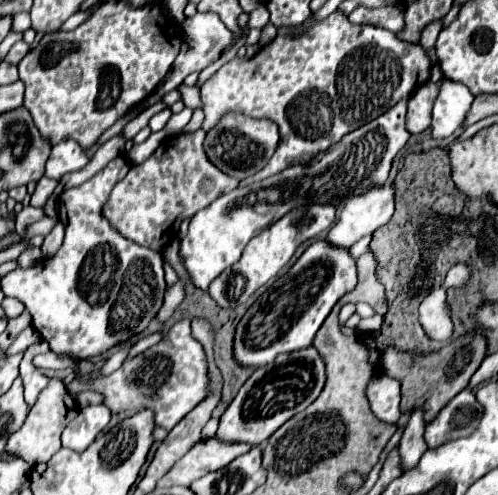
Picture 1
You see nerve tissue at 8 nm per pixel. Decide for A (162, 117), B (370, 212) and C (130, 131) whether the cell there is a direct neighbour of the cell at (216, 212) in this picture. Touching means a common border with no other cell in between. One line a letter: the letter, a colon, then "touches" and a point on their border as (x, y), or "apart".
A: apart
B: touches (364, 193)
C: apart

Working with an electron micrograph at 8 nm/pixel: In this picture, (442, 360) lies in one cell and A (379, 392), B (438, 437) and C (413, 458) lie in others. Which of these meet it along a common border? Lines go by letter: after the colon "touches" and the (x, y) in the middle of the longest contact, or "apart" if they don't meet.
A: touches (400, 386)
B: touches (445, 405)
C: touches (422, 414)

